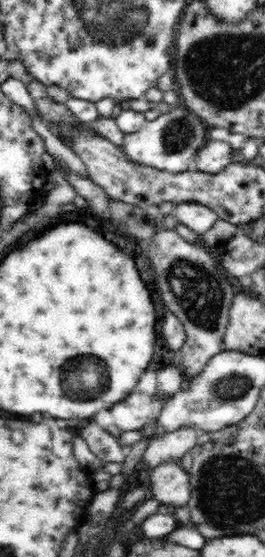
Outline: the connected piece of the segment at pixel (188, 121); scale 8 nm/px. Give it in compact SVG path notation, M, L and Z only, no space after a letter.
M181 104L174 105L173 109L161 114L156 119L142 125L138 132L126 134L121 150L127 159L140 165L147 165L168 173L182 173L190 169L192 159L197 151L208 141L209 127L193 111Z

